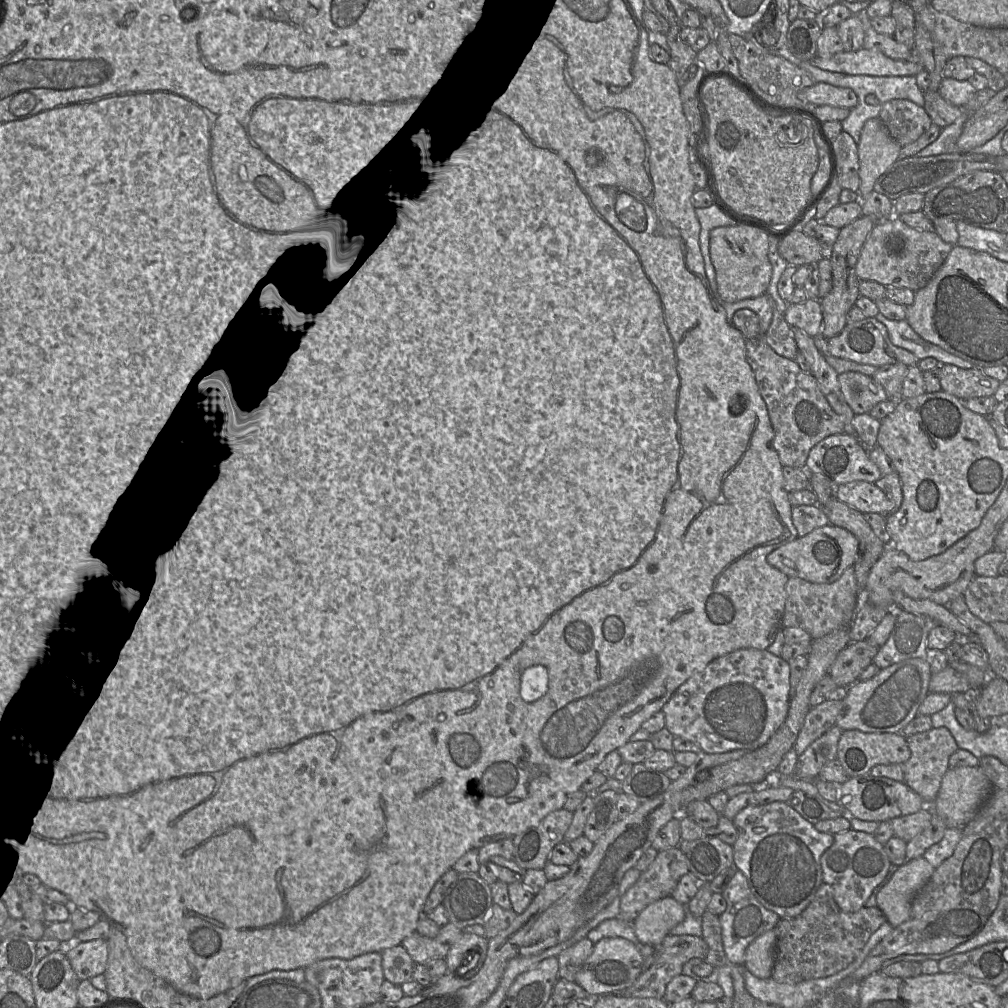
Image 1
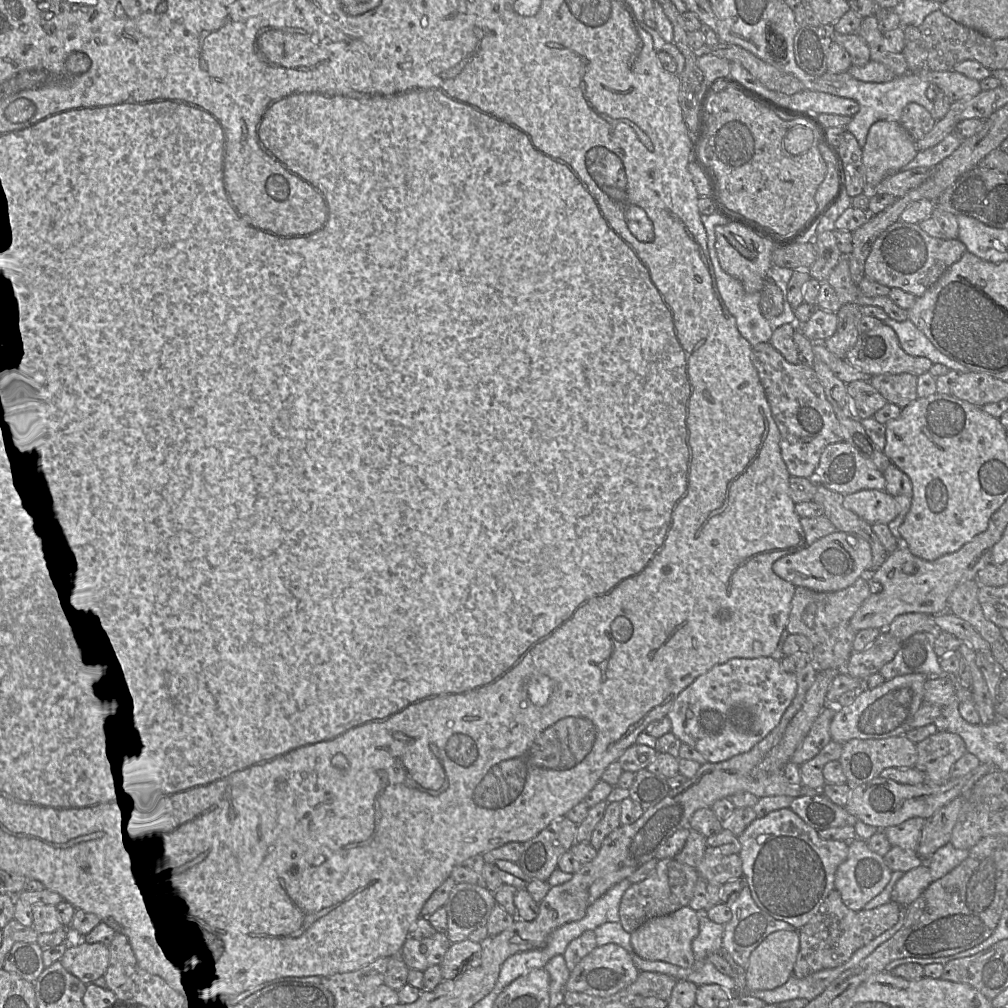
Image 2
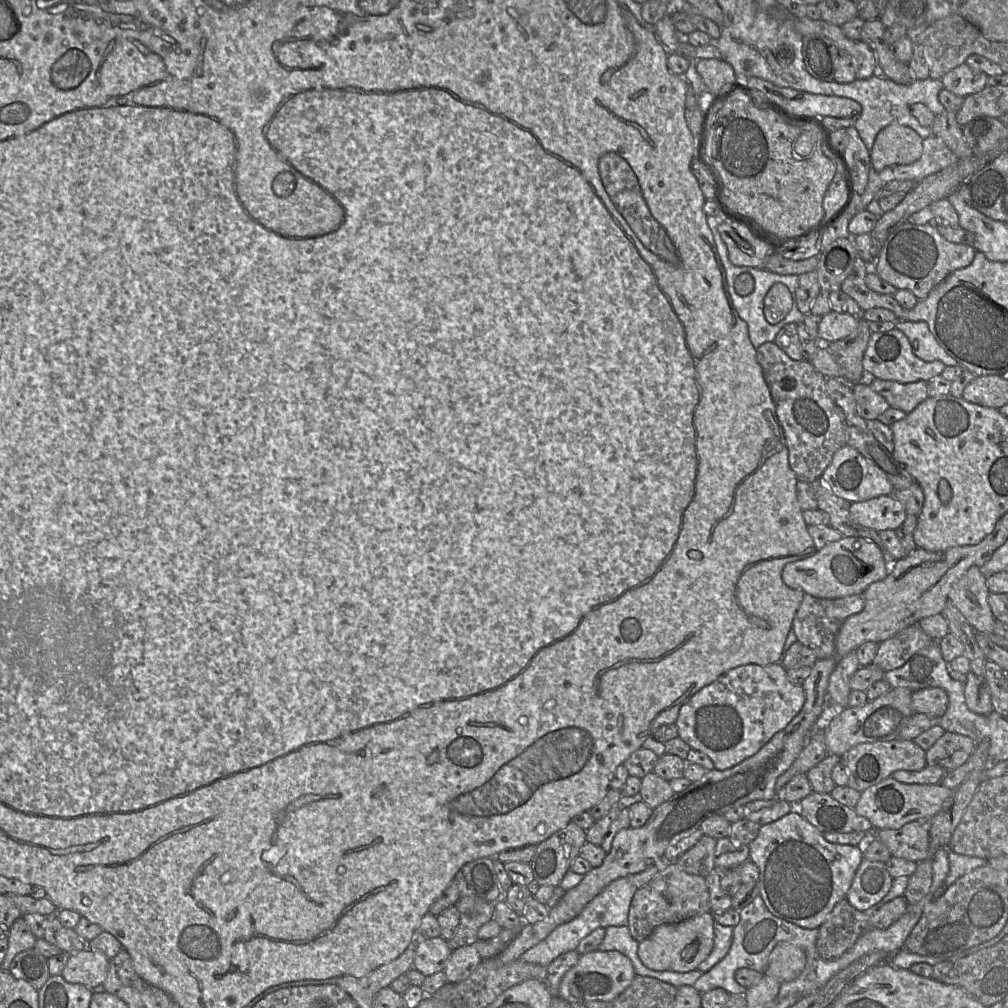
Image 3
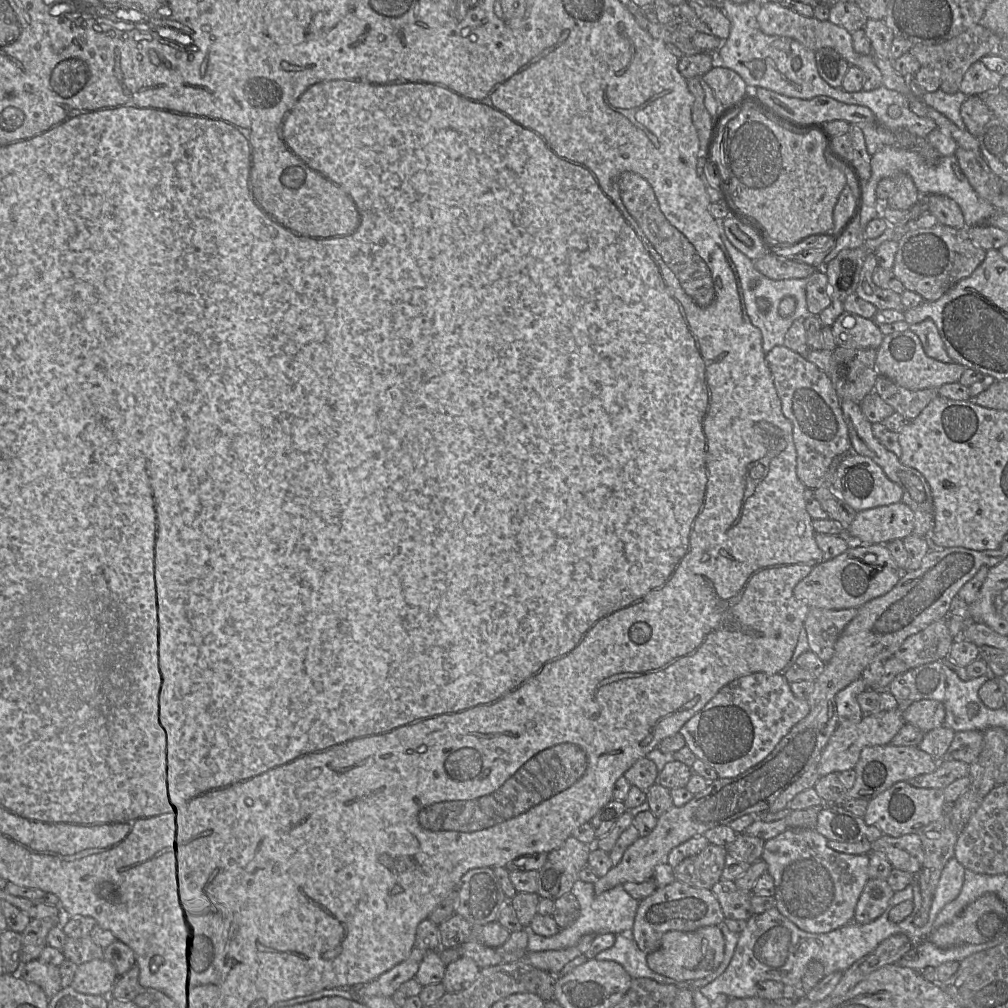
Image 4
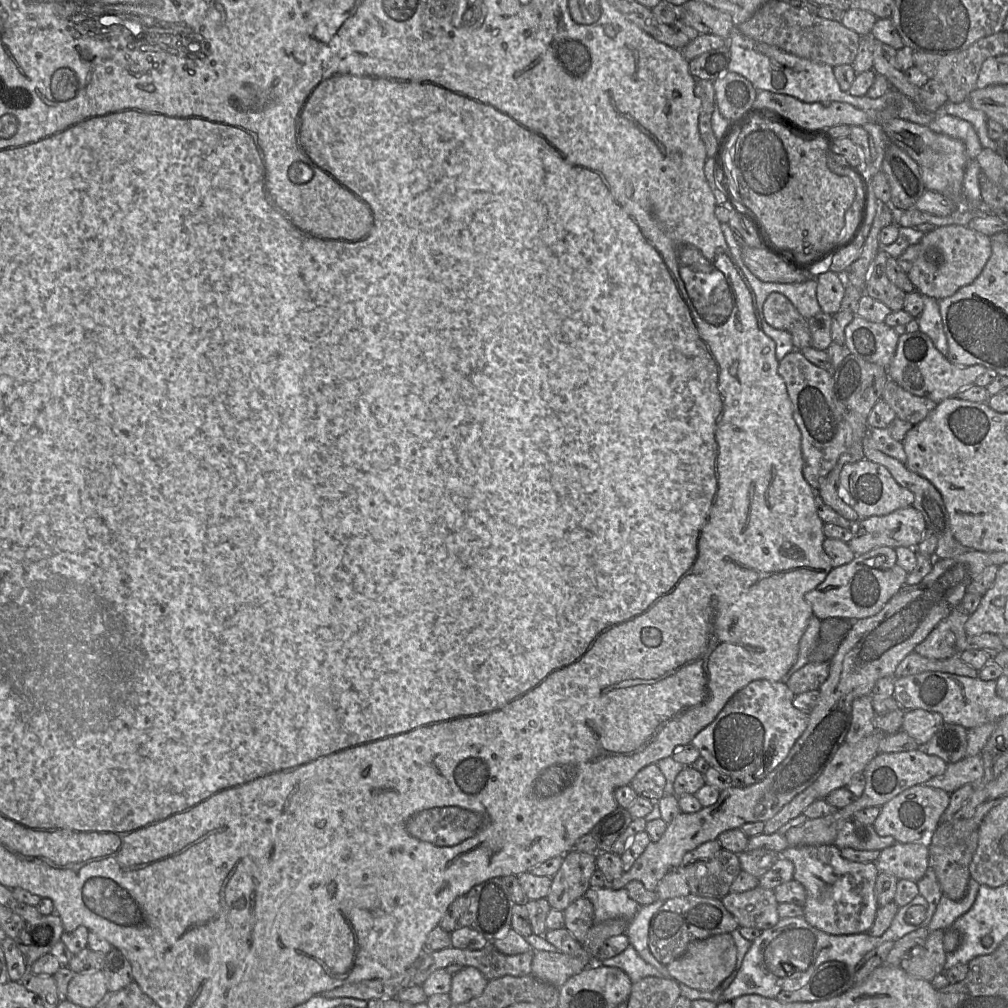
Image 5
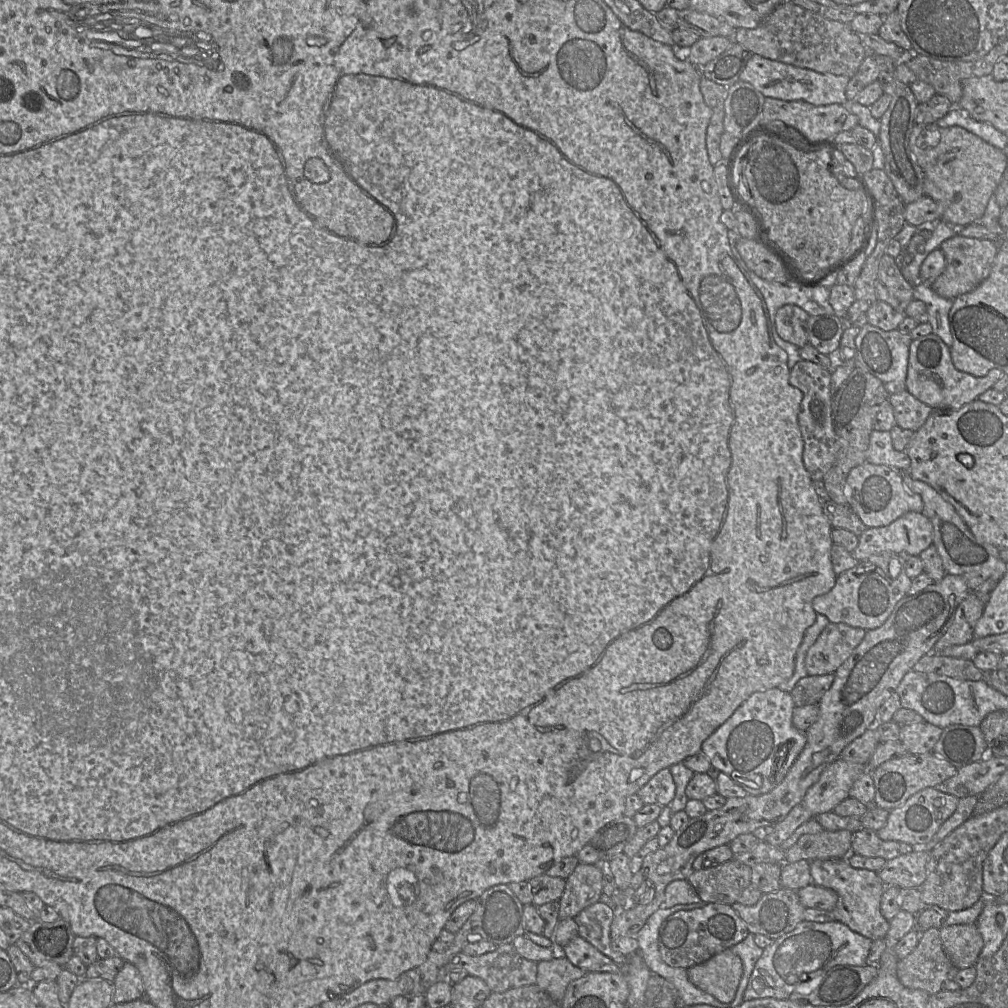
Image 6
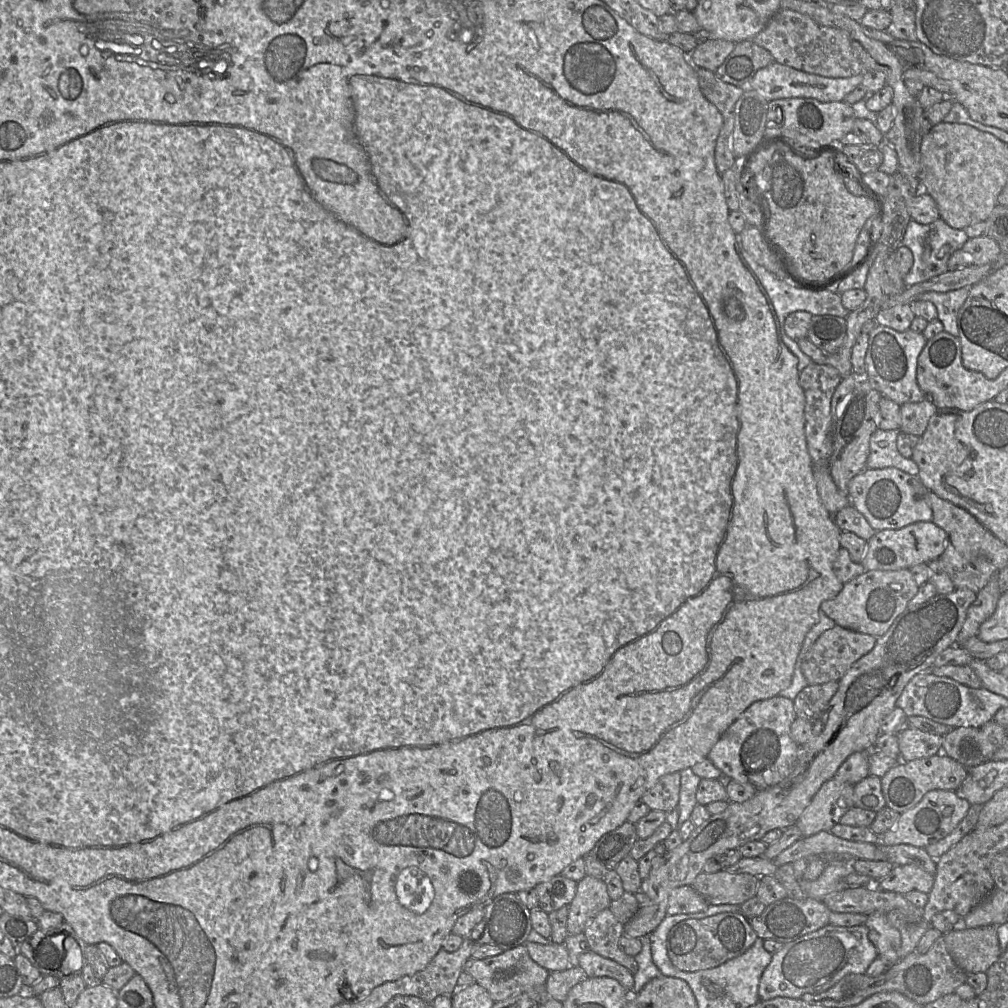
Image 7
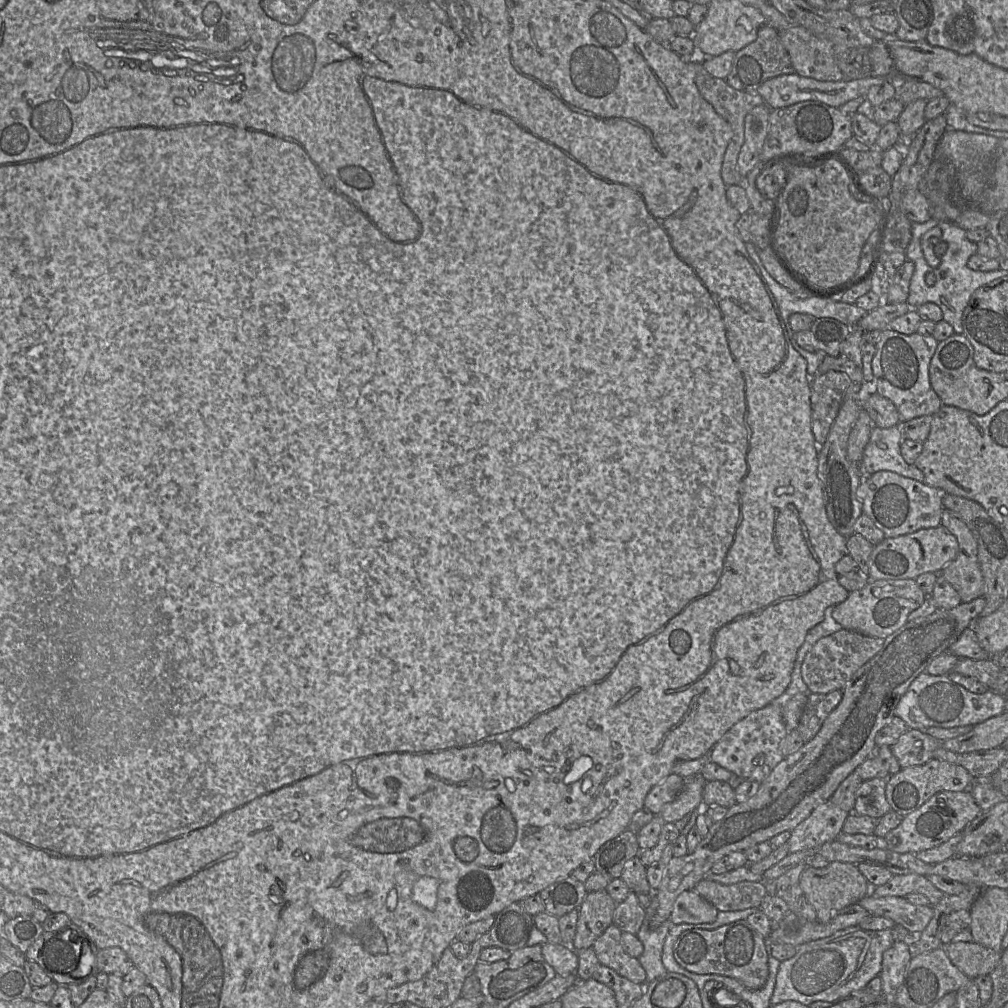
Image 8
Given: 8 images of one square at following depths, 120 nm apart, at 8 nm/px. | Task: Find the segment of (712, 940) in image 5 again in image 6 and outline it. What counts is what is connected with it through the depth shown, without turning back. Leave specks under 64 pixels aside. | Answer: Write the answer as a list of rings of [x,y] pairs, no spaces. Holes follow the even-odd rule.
[[[731,948],[687,969],[689,980],[696,987],[723,1003],[735,999],[742,974],[742,961]]]

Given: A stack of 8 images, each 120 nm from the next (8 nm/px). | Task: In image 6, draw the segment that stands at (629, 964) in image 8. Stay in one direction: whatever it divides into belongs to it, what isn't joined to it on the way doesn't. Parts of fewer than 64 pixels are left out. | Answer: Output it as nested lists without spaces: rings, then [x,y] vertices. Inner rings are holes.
[[[599,901],[583,909],[574,920],[580,937],[624,968],[629,957],[611,947],[611,924],[616,913],[617,910],[607,902]]]

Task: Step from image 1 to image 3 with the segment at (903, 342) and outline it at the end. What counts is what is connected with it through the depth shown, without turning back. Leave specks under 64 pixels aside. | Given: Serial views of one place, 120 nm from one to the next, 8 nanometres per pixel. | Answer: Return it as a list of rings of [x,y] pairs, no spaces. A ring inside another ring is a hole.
[[[898,320],[895,326],[907,336],[913,353],[921,360],[926,362],[941,361],[948,367],[959,366],[957,361],[950,357],[938,344],[927,323],[923,321]]]

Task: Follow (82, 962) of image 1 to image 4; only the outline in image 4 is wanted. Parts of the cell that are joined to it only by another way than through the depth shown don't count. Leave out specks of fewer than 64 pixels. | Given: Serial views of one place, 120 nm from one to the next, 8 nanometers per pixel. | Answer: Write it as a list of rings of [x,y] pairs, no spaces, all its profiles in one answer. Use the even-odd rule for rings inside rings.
[[[95,959],[77,966],[70,987],[82,994],[109,997],[116,979],[113,964]]]

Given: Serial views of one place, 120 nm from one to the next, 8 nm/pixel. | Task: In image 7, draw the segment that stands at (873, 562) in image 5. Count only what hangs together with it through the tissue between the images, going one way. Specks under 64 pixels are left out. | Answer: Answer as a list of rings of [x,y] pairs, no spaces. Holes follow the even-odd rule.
[[[908,568],[869,570],[844,583],[839,594],[823,601],[820,609],[837,625],[878,638],[888,631],[895,619],[907,608],[918,589],[919,586]]]

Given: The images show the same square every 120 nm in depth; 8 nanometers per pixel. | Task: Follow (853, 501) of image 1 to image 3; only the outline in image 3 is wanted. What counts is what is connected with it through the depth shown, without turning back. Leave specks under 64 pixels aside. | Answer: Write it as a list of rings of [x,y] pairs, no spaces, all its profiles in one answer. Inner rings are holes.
[[[882,495],[851,503],[849,512],[851,520],[856,524],[876,532],[895,531],[902,526],[907,517],[905,506],[893,495]]]

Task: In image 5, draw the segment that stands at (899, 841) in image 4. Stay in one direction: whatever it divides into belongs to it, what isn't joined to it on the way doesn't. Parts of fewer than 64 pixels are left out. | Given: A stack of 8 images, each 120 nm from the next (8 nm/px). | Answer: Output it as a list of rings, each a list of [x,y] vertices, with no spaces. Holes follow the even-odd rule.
[[[921,842],[900,843],[880,851],[876,861],[878,873],[918,882],[929,867],[929,848]]]

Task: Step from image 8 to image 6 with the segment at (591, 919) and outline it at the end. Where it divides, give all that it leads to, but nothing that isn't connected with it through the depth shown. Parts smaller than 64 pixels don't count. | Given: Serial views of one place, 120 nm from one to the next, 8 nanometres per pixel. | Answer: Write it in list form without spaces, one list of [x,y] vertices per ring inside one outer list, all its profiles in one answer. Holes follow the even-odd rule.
[[[579,863],[566,879],[566,886],[559,900],[560,919],[574,919],[583,909],[602,900],[604,866]]]

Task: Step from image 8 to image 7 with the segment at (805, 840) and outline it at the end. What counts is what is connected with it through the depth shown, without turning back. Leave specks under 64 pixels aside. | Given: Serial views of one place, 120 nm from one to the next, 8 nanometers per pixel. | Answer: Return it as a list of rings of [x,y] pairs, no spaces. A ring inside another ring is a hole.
[[[833,777],[821,786],[812,798],[810,804],[799,817],[796,825],[800,829],[802,837],[812,836],[821,831],[829,832],[834,825],[840,822],[842,816],[853,806],[855,806],[854,785]]]

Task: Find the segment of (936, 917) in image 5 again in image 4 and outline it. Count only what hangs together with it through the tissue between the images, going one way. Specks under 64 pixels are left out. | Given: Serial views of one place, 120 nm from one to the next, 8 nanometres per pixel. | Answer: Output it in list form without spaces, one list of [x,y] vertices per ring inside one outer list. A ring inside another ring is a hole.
[[[955,857],[948,860],[932,900],[928,921],[935,921],[943,907],[958,897],[964,882],[964,872],[965,868]]]

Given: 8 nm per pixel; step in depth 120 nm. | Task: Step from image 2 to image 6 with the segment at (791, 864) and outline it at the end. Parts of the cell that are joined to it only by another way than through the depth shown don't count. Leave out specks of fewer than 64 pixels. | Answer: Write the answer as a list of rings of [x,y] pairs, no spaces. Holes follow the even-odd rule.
[[[846,859],[810,860],[812,884],[830,888],[838,894],[838,901],[832,910],[834,921],[841,922],[854,932],[872,941],[885,939],[889,921],[881,912],[880,903],[885,885],[878,873],[852,867]]]

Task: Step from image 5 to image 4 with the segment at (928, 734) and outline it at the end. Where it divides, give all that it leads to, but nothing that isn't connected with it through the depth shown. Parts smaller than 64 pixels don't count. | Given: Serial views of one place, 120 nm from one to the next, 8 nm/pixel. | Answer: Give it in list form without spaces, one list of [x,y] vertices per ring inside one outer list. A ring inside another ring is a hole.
[[[918,700],[910,704],[902,704],[901,708],[905,722],[924,733],[944,726],[945,707],[937,700]]]

